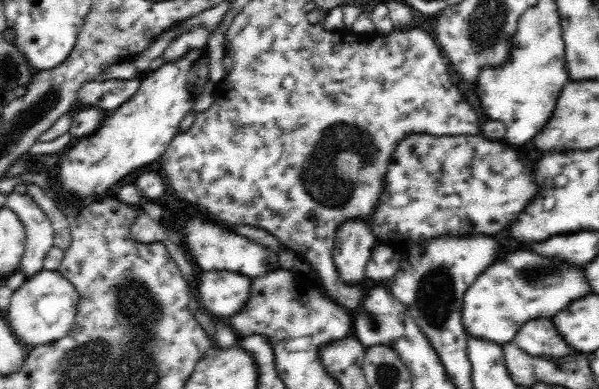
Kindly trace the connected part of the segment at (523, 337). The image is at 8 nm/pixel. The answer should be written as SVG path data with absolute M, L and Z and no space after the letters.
M539 318L529 320L517 332L513 342L519 345L529 356L547 358L556 362L565 362L573 358L578 350L567 344L567 341L557 332L551 319Z

